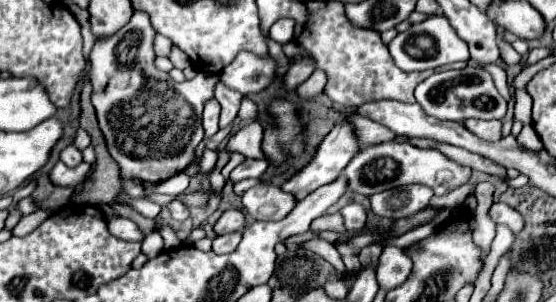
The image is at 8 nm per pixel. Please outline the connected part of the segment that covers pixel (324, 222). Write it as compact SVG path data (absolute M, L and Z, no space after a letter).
M339 212L317 218L317 220L311 224L311 228L313 228L313 230L339 230L339 232L345 232L343 216L341 216Z

